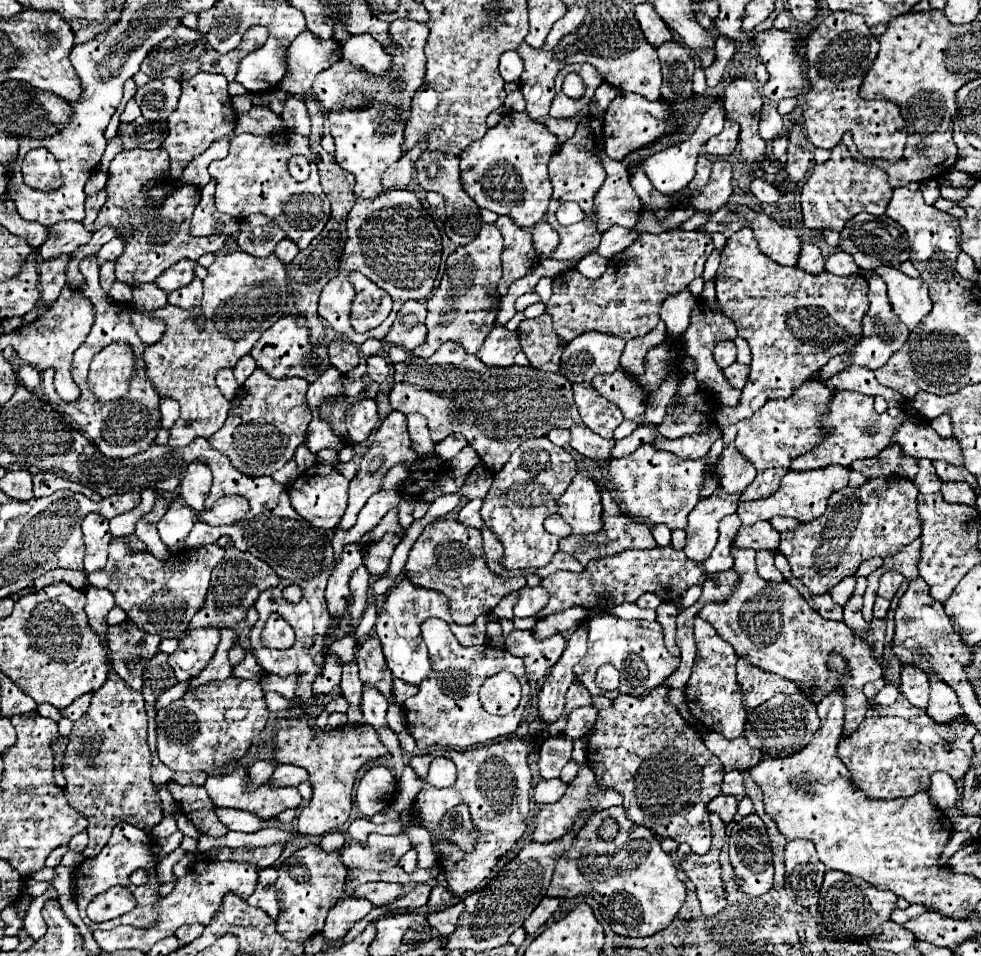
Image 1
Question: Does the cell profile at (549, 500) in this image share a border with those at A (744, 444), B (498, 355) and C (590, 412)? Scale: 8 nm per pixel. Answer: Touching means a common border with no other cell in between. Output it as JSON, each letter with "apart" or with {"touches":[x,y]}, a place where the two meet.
{"A":"apart","B":"apart","C":"apart"}

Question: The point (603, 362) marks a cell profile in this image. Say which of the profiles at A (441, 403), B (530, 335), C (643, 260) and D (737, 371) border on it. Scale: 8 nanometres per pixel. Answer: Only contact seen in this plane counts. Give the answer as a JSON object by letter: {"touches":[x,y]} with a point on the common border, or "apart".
{"A":{"touches":[566,378]},"B":{"touches":[560,357]},"C":{"touches":[597,331]},"D":"apart"}

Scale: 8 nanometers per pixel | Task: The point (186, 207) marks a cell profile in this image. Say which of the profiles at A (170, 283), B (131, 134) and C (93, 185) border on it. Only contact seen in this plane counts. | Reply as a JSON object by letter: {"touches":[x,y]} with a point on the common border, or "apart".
{"A":{"touches":[173,264]},"B":{"touches":[143,149]},"C":{"touches":[107,177]}}

